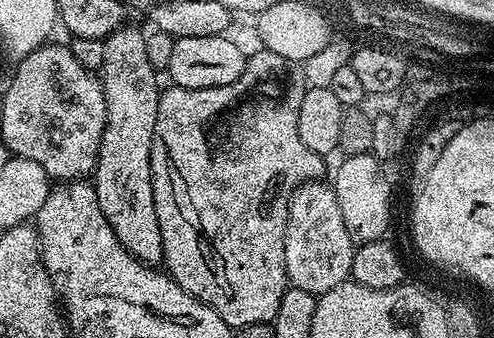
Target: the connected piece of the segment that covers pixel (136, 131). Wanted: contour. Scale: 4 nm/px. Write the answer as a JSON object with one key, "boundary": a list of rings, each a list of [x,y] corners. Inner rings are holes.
{"boundary":[[[126,23],[103,40],[100,80],[106,95],[106,126],[92,184],[100,211],[104,211],[104,219],[108,219],[108,227],[112,227],[116,239],[143,265],[151,267],[163,264],[160,219],[156,219],[150,166],[160,96],[158,77],[152,63],[148,63],[143,30]]]}

